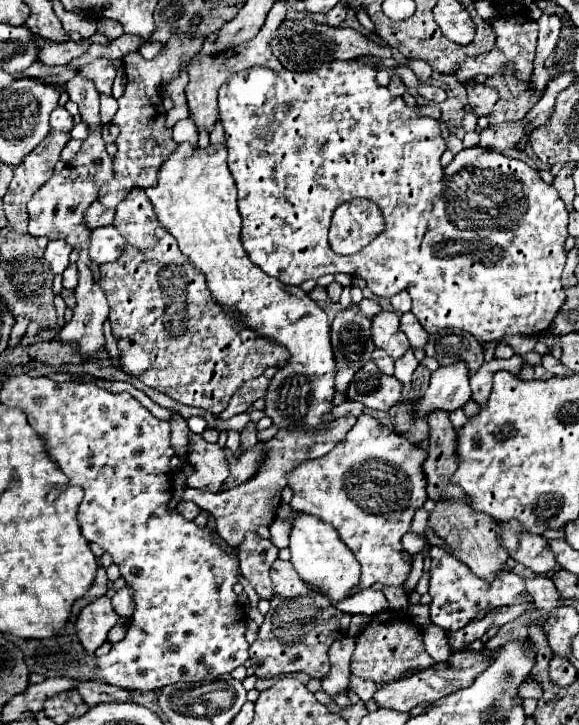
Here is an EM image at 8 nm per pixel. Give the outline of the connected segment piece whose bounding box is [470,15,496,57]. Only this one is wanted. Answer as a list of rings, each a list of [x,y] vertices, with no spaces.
[[[474,15],[474,23],[476,23],[478,31],[476,31],[476,39],[470,45],[470,57],[488,53],[494,47],[494,41],[496,41],[496,35],[492,33],[492,27],[482,17]]]

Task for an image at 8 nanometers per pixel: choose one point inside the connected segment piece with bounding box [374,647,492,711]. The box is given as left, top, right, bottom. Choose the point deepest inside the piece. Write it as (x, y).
(444, 678)

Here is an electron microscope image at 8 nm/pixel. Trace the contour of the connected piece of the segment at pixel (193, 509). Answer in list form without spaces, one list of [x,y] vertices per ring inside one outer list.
[[[180,501],[180,503],[178,503],[178,507],[176,507],[176,511],[178,511],[186,521],[192,521],[192,519],[200,513],[198,505],[196,505],[196,503],[192,503],[192,501]]]

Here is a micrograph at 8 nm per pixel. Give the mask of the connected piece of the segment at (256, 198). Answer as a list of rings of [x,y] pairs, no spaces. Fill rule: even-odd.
[[[358,59],[356,63],[350,61],[332,61],[324,63],[322,67],[308,71],[308,73],[290,73],[290,71],[272,71],[266,67],[250,67],[236,75],[232,75],[218,91],[218,107],[220,107],[220,121],[226,133],[226,147],[228,147],[228,167],[238,187],[238,209],[242,215],[242,245],[246,253],[250,255],[252,263],[258,265],[264,273],[280,279],[286,285],[300,285],[306,279],[318,279],[326,273],[348,273],[352,277],[360,277],[366,281],[366,287],[380,297],[392,297],[408,287],[410,277],[418,271],[418,251],[420,243],[426,231],[426,223],[432,211],[432,201],[442,189],[442,167],[440,157],[446,151],[446,143],[440,131],[440,123],[436,119],[420,117],[414,107],[406,107],[402,97],[394,97],[386,87],[380,87],[376,83],[376,65],[368,63],[368,59]],[[354,197],[364,197],[368,201],[374,201],[382,215],[384,215],[384,231],[376,235],[370,245],[366,245],[362,251],[354,255],[338,255],[328,245],[328,227],[332,213],[338,205],[344,201],[350,201]]]

